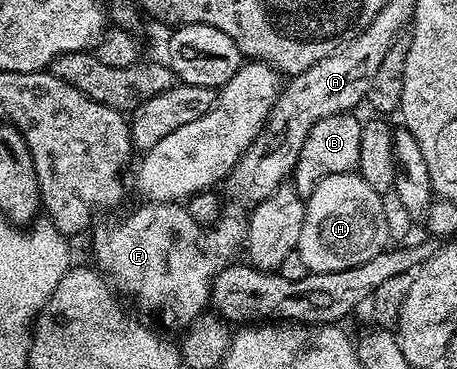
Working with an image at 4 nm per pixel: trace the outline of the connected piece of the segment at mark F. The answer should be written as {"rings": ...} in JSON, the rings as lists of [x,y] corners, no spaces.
{"rings":[[[176,202],[140,205],[114,226],[98,225],[92,231],[96,269],[106,275],[126,299],[137,298],[139,305],[154,306],[157,310],[166,305],[165,318],[170,328],[184,332],[195,316],[206,313],[217,273],[230,265],[237,253],[242,253],[246,219],[225,212],[214,225],[204,227],[191,220],[188,209]]]}

